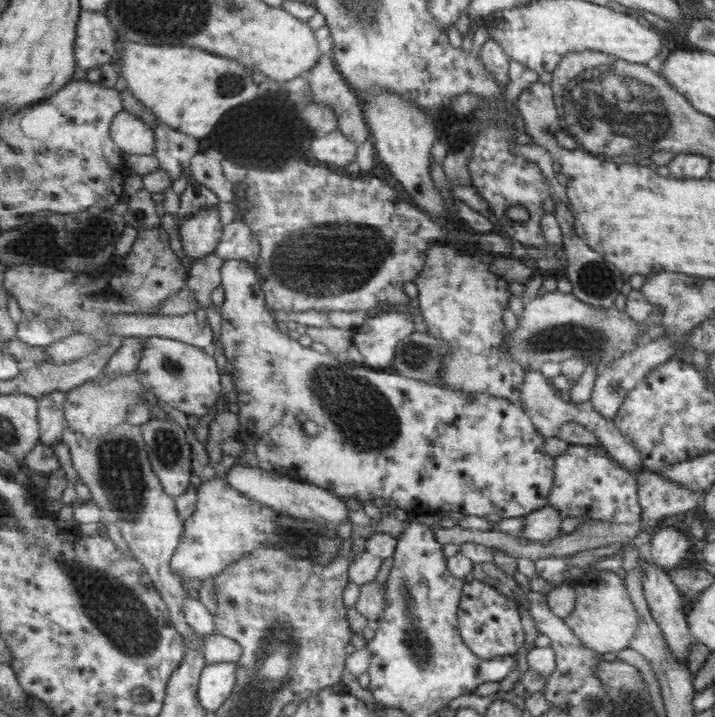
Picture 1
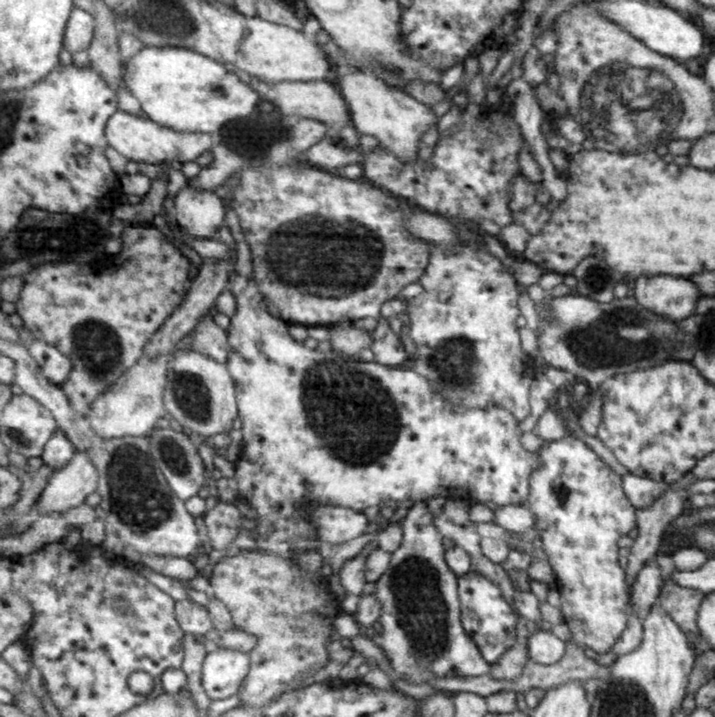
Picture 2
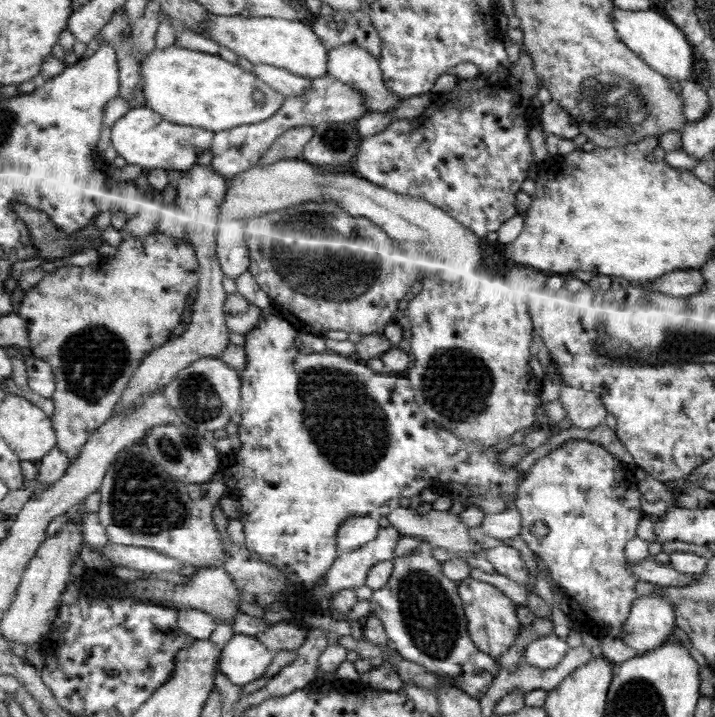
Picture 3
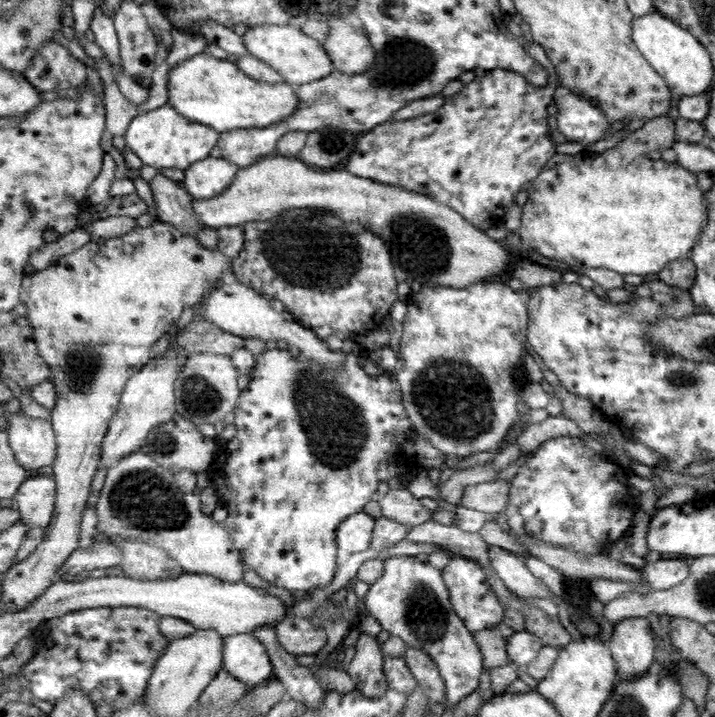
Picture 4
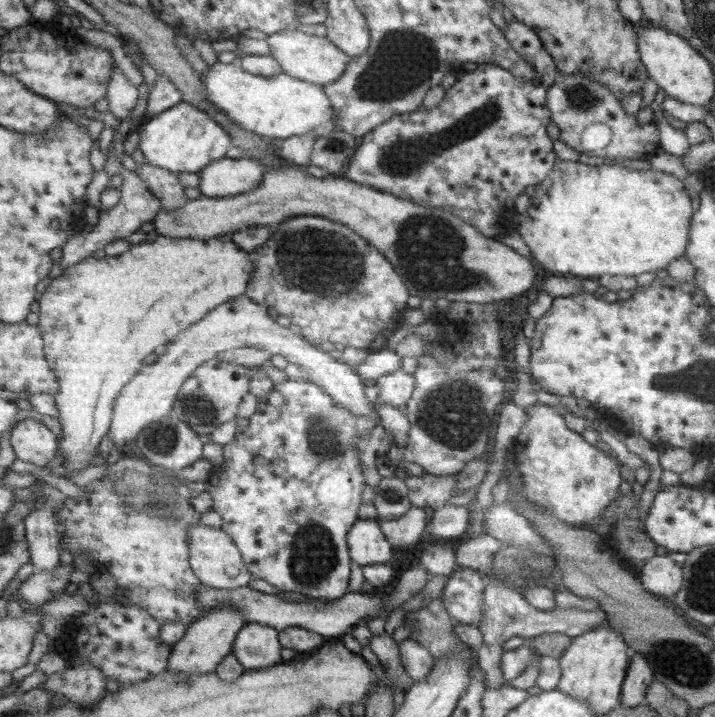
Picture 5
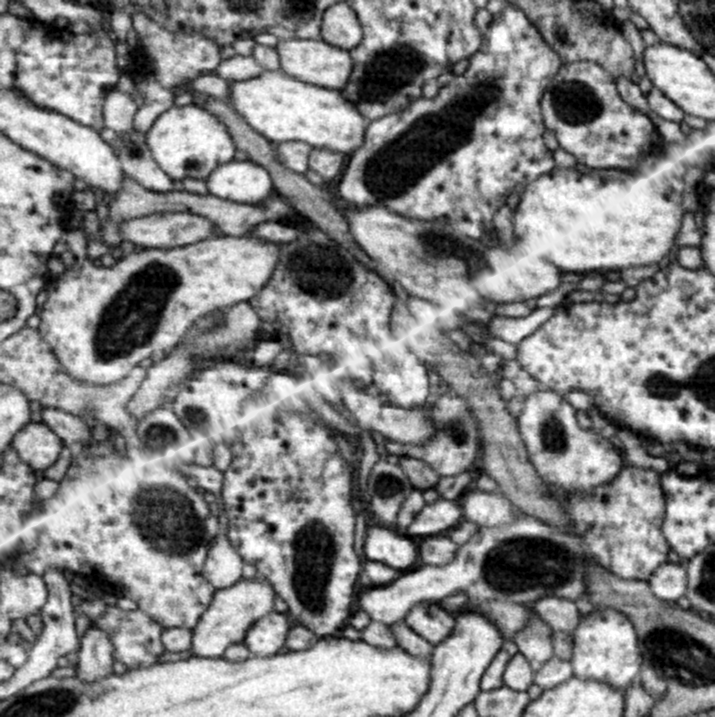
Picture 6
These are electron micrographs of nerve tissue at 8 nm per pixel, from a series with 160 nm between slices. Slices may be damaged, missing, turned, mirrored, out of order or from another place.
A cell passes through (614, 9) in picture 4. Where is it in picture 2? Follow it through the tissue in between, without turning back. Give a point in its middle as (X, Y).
(635, 102)

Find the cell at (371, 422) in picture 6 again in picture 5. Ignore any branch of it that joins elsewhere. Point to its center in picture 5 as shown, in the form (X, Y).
(241, 323)

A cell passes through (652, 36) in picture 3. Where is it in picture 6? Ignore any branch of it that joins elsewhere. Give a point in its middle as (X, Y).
(688, 82)

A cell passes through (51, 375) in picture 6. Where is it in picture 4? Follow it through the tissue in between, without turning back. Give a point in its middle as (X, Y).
(14, 336)

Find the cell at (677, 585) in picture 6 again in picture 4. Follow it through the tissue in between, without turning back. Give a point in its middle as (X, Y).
(663, 574)

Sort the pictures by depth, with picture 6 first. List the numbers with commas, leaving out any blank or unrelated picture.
6, 5, 4, 3, 2, 1

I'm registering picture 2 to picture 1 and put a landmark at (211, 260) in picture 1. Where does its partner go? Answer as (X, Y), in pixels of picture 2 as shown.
(211, 259)

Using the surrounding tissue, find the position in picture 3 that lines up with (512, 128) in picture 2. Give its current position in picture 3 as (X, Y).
(498, 123)

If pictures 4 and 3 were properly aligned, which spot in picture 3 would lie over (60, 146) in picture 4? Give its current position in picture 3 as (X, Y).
(50, 150)

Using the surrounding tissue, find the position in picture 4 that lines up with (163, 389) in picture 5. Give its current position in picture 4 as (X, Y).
(165, 384)

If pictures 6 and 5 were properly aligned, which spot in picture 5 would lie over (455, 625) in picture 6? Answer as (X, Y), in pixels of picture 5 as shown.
(450, 628)

